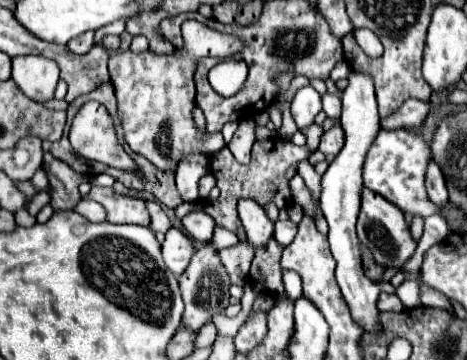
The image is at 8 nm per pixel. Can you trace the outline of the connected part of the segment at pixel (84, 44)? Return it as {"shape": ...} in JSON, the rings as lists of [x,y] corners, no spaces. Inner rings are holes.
{"shape":[[[88,31],[86,35],[80,35],[80,37],[74,37],[72,41],[68,41],[68,49],[78,53],[78,55],[84,55],[92,49],[94,45],[94,31]]]}

